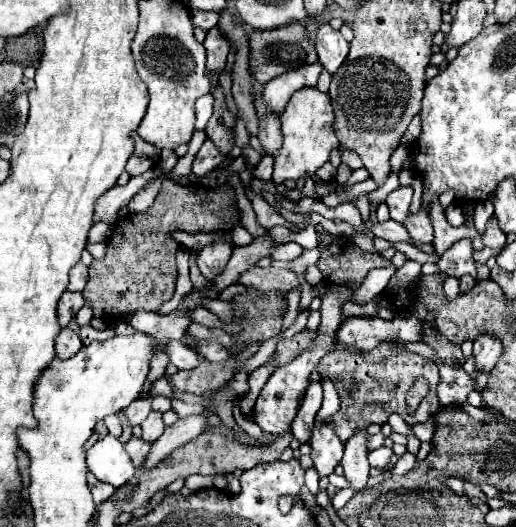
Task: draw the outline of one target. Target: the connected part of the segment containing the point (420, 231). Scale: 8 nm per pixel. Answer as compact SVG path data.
M420 207L420 211L416 215L408 215L404 227L408 229L410 237L416 243L432 243L432 223L426 217L428 213L424 211L424 207Z

